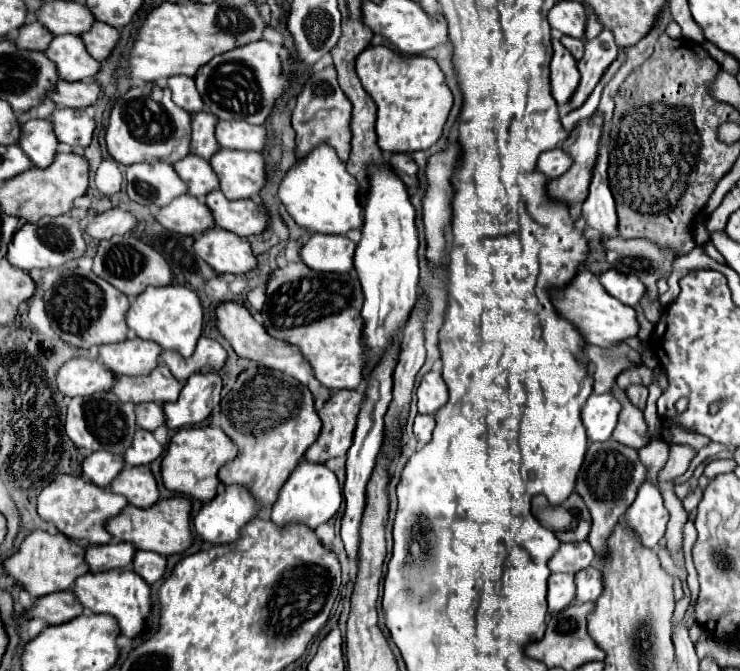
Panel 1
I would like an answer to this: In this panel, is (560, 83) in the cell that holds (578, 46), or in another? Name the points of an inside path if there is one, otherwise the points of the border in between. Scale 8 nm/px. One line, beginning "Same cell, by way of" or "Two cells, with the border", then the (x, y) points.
Two cells, with the border (560, 40), (563, 43), (563, 46), (565, 46), (565, 48), (567, 48), (567, 50), (569, 50), (569, 52), (575, 57), (575, 60), (578, 61)

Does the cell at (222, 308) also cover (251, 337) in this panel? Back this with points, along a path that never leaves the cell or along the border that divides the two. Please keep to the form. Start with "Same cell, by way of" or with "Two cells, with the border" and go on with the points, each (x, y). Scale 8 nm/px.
Same cell, by way of (228, 319)

